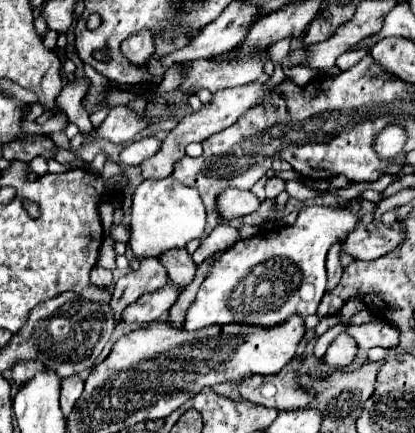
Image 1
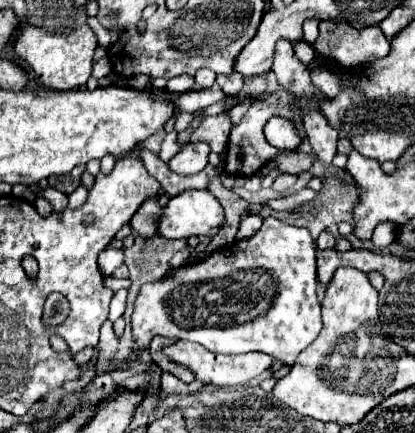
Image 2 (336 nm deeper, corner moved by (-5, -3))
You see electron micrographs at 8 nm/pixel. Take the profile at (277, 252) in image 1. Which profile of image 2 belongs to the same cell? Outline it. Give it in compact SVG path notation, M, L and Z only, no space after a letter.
M266 218L260 232L248 240L238 240L226 248L220 248L216 252L212 252L208 258L200 260L200 262L194 262L194 264L188 264L188 266L180 266L176 268L172 274L156 280L156 282L150 282L150 284L144 284L138 292L138 298L134 302L134 312L132 312L132 340L134 340L134 346L132 346L132 354L116 364L114 368L116 370L128 370L130 368L130 362L136 360L136 354L138 350L144 350L150 346L152 338L154 336L166 336L166 338L176 338L176 340L194 340L194 342L200 342L202 346L206 346L210 352L216 352L216 354L244 354L244 352L264 352L268 354L274 362L282 362L284 366L294 366L298 354L310 346L316 336L320 334L320 328L322 328L322 318L320 318L320 302L318 302L318 296L316 296L316 248L314 248L314 240L310 236L310 232L306 228L296 228L296 226L288 226L284 222L280 222L278 218Z

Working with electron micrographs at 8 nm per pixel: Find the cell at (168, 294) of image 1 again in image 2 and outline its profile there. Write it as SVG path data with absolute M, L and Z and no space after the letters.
M248 214L248 216L244 216L242 218L242 222L240 222L240 228L238 228L238 240L244 240L244 238L250 238L250 236L254 236L258 230L260 230L260 226L262 226L262 218L260 216L256 216L256 214Z

